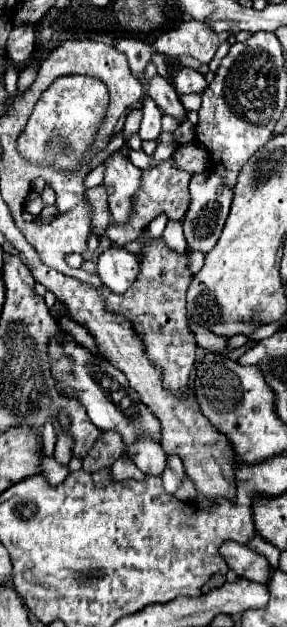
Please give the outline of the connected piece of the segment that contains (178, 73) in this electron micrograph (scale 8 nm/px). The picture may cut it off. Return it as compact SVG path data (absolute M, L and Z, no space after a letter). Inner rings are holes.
M180 64L168 66L168 82L174 86L178 94L202 92L206 88L206 80L198 70L190 66L180 66Z

